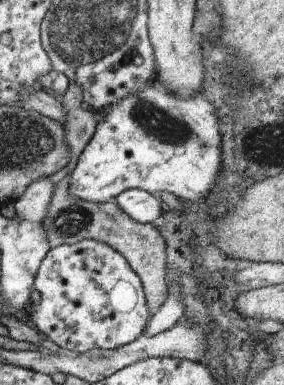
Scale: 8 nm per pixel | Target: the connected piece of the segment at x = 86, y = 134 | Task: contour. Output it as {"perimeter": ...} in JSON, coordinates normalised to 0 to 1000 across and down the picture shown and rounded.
{"perimeter":[[[243,218],[229,247],[211,257],[229,286],[229,317],[218,325],[236,343],[243,416],[257,436],[313,364],[331,353],[342,296],[313,294],[285,278],[292,229],[278,218]]]}

